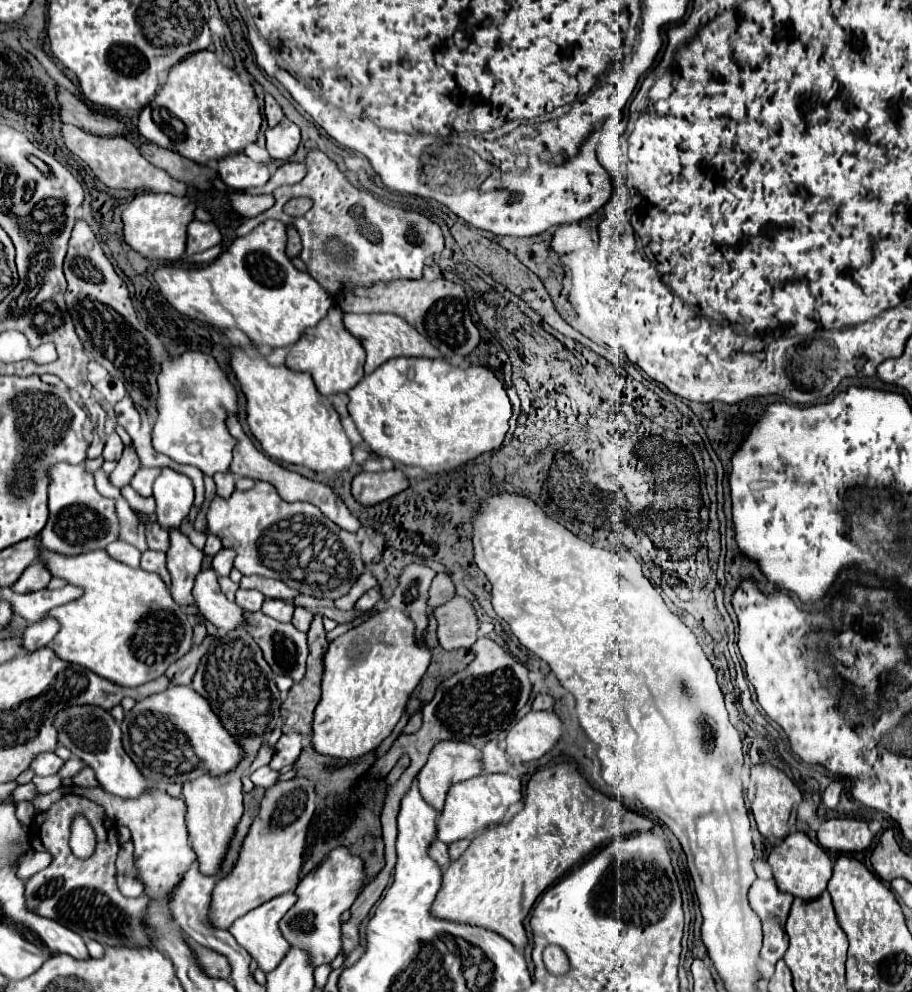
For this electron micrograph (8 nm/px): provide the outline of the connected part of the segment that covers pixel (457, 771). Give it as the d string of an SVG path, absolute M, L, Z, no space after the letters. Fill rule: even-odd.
M438 742L434 746L434 750L430 752L426 766L418 774L418 790L420 790L422 798L426 798L426 802L430 802L430 806L434 806L438 810L438 814L444 808L444 800L446 800L450 786L454 786L462 780L468 780L472 776L478 776L482 772L478 754L480 754L480 750L466 742Z

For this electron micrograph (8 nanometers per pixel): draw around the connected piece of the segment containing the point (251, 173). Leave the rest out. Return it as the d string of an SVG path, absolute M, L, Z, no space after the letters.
M232 154L218 162L218 174L222 182L234 190L246 190L250 186L264 186L270 180L270 172L262 162L250 160L246 154Z

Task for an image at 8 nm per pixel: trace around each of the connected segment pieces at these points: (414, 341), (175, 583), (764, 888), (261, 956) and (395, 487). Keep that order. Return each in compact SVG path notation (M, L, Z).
M344 314L344 326L352 336L360 340L366 350L366 366L364 372L374 372L380 364L398 356L424 356L424 358L440 358L442 352L434 348L418 330L408 324L404 318L396 314Z
M172 530L170 532L170 550L168 550L168 570L172 576L172 598L180 608L196 606L192 588L194 578L202 572L204 554L194 548L186 534Z
M756 880L750 888L750 908L758 914L762 922L762 930L764 930L764 946L760 950L760 958L770 964L776 964L788 950L788 934L784 932L784 924L786 924L792 900L794 896L782 894L782 890L778 890L774 880Z
M286 892L286 894L280 894L268 902L264 902L262 906L250 910L248 914L244 914L242 918L238 918L228 930L232 932L232 936L248 950L248 954L258 962L258 966L264 970L264 972L270 972L278 966L278 962L282 962L282 958L288 954L290 950L290 944L286 942L286 938L282 938L282 932L278 930L278 922L284 918L286 910L290 910L290 906L294 906L296 902L296 894L294 892Z
M400 468L382 470L382 472L360 472L352 480L352 496L364 504L372 506L392 498L394 494L408 488L408 478Z

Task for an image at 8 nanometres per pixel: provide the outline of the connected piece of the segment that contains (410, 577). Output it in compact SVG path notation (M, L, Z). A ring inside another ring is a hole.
M408 564L386 606L330 642L324 656L322 700L310 736L316 752L350 760L378 748L392 734L432 658L422 636L428 628L428 588L434 576L436 572L424 564ZM408 612L414 612L414 618Z

